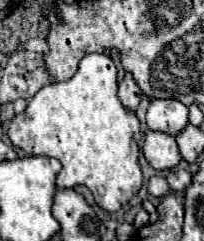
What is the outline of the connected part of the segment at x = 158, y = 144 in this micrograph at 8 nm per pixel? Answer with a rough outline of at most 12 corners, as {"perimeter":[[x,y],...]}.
{"perimeter":[[148,130],[142,152],[156,170],[182,160],[174,136]]}

